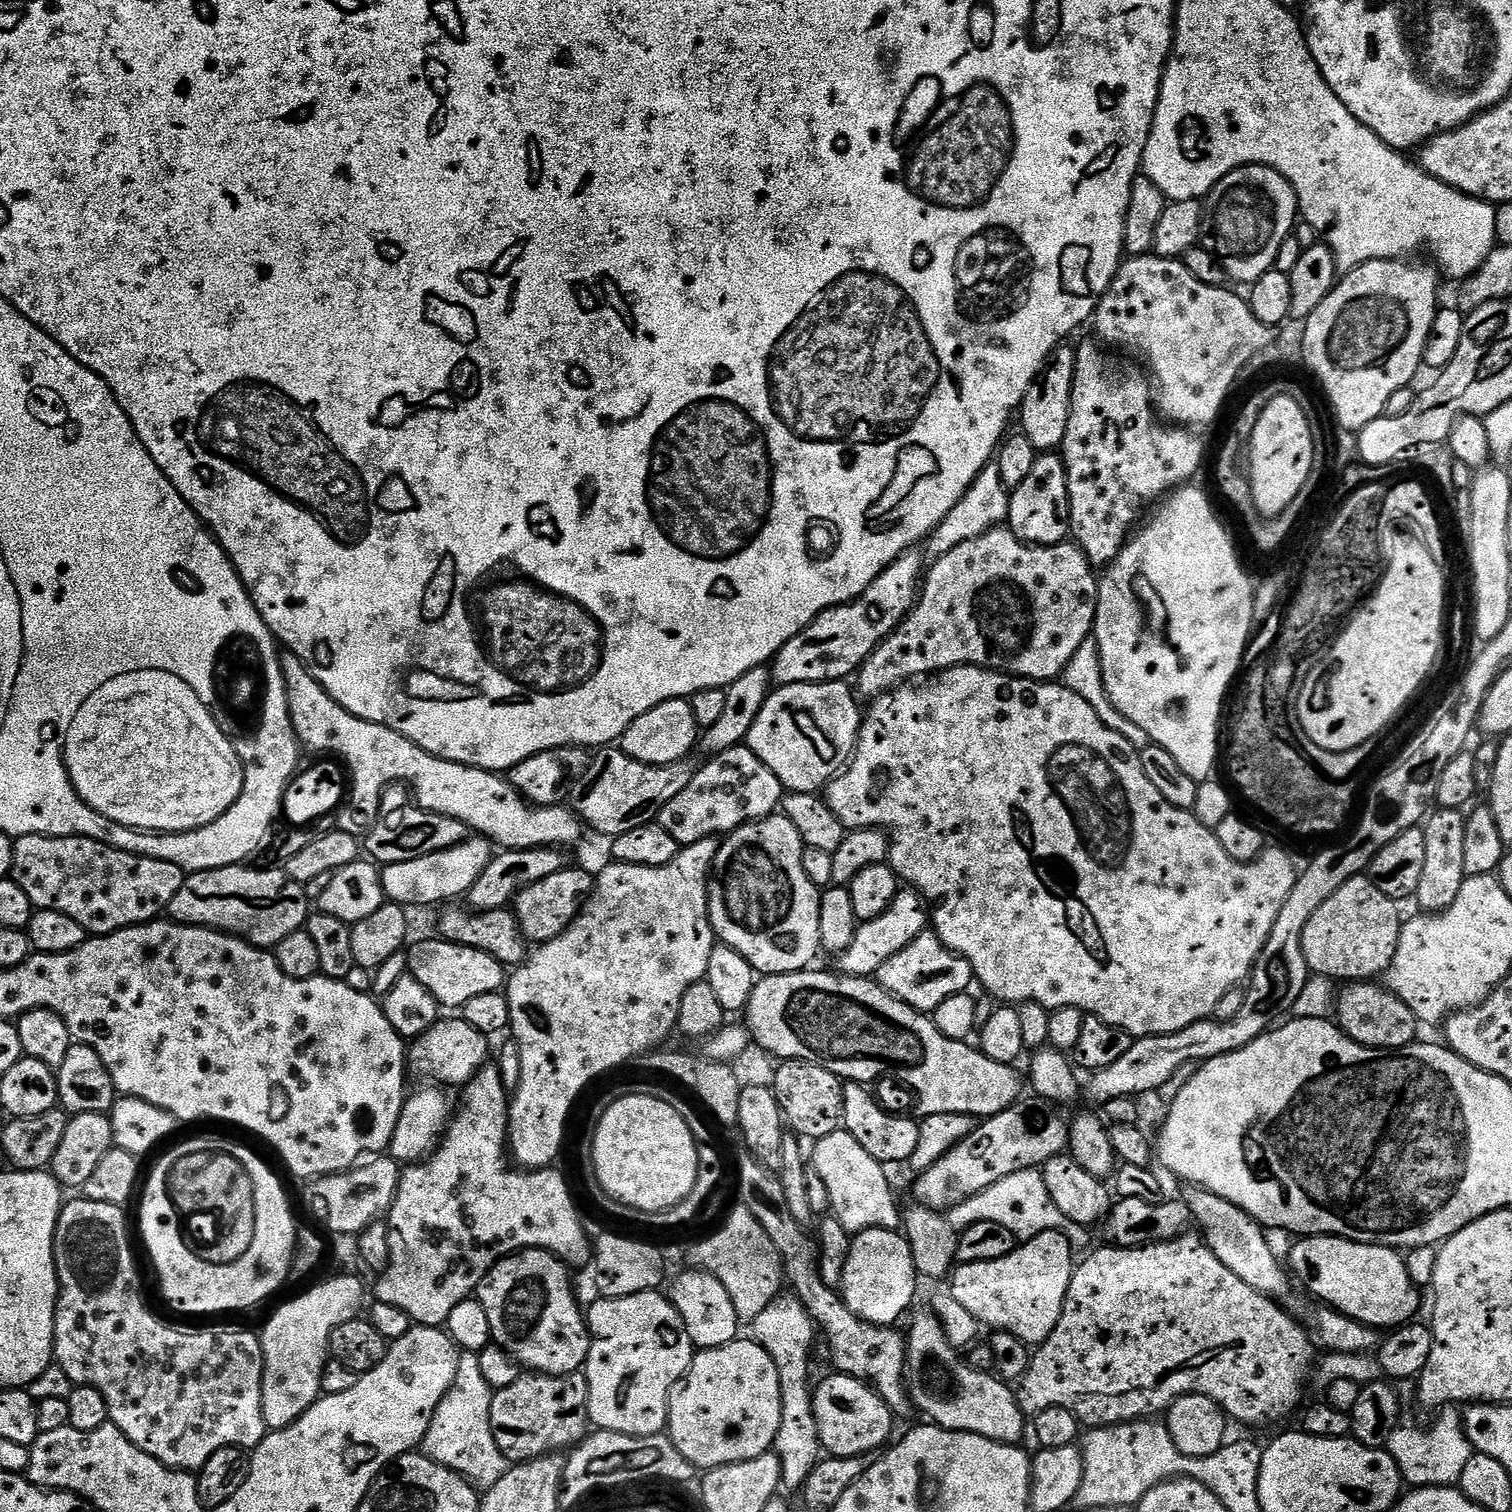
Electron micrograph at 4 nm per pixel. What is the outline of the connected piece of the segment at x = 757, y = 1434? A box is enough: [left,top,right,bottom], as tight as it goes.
[666,1338,781,1470]

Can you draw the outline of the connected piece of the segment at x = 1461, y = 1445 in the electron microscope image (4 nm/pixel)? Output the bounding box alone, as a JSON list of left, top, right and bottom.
[1386,1406,1474,1488]

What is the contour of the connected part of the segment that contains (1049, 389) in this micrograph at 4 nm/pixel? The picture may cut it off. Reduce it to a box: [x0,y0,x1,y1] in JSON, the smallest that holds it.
[1018,342,1076,454]

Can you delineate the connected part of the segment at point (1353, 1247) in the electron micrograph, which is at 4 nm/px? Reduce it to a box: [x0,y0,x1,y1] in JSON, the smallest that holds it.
[1287,1236,1422,1330]

